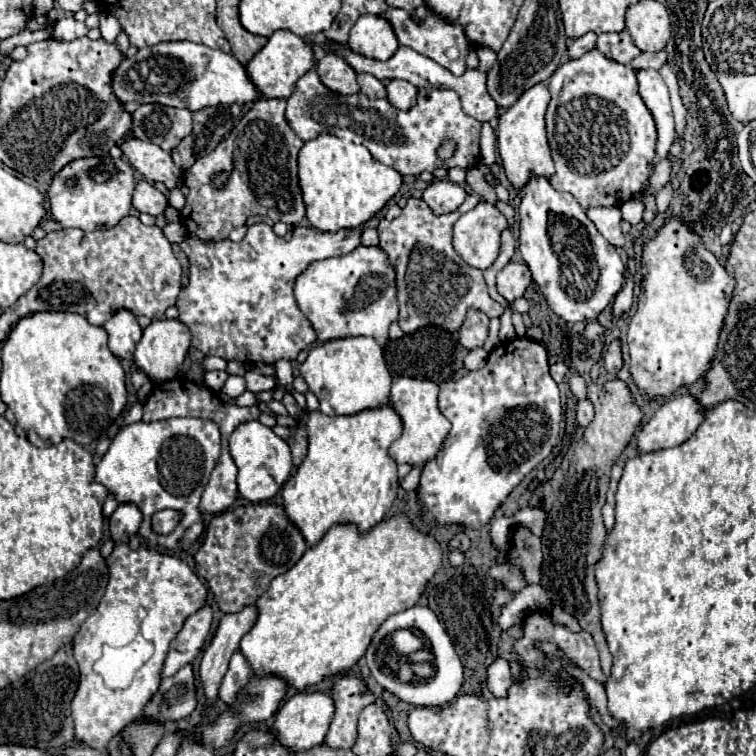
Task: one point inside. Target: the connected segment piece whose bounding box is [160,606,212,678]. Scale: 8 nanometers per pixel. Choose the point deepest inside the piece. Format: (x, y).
(184, 648)

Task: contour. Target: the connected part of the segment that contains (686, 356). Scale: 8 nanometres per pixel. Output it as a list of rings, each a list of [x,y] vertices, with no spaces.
[[[670,218],[658,236],[644,246],[642,266],[646,274],[642,276],[638,310],[628,326],[630,376],[648,400],[656,400],[660,396],[672,396],[682,386],[692,386],[694,382],[704,380],[710,362],[718,354],[718,336],[726,324],[736,280],[724,270],[716,256],[700,244],[700,238],[688,232],[678,218]]]

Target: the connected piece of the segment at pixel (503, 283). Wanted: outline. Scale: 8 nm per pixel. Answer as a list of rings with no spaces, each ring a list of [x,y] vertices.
[[[508,262],[498,278],[496,278],[496,288],[498,292],[508,300],[508,302],[514,302],[516,298],[522,298],[524,290],[530,286],[532,282],[532,276],[528,272],[528,266],[526,264],[520,264],[520,262]]]

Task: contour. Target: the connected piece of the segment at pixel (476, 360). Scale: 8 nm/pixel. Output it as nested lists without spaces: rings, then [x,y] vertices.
[[[476,348],[476,350],[468,352],[468,356],[464,360],[464,366],[468,370],[480,370],[486,364],[486,358],[488,358],[488,352],[484,348]]]

